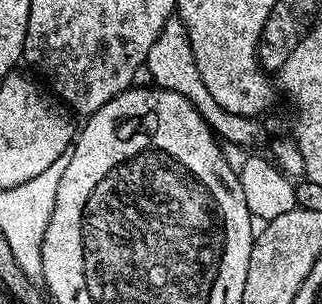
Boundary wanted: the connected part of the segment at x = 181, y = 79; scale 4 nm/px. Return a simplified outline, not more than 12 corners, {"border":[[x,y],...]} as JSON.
{"border":[[182,20],[165,22],[146,63],[226,143],[251,148],[248,117],[229,114],[201,82]]}

